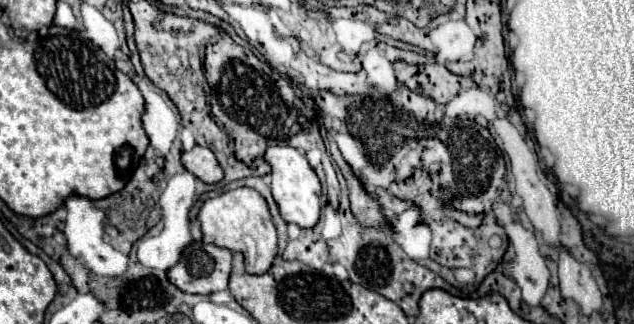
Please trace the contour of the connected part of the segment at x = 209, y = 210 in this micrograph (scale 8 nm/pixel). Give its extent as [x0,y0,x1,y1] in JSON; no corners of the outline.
[197,187,277,275]

